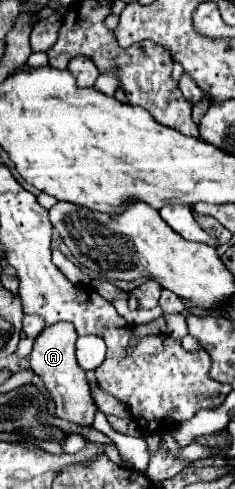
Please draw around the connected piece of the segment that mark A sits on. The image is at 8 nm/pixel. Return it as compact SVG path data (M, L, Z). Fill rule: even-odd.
M56 323L52 327L44 327L40 335L34 339L34 347L30 353L30 367L44 379L46 389L54 399L58 417L74 421L78 425L92 425L96 407L86 381L86 371L76 361L76 339L78 335L72 323Z

